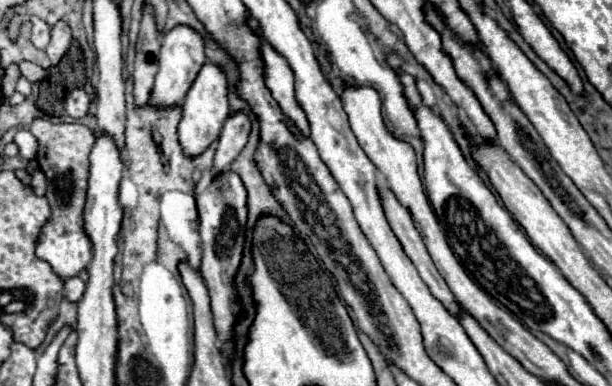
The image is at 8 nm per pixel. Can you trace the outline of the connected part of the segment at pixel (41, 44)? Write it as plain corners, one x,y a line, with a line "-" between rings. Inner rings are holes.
31,18
31,22
33,22
31,42
33,42
35,48
43,50
47,46
47,42
49,42
49,26
43,20
39,20
39,18

